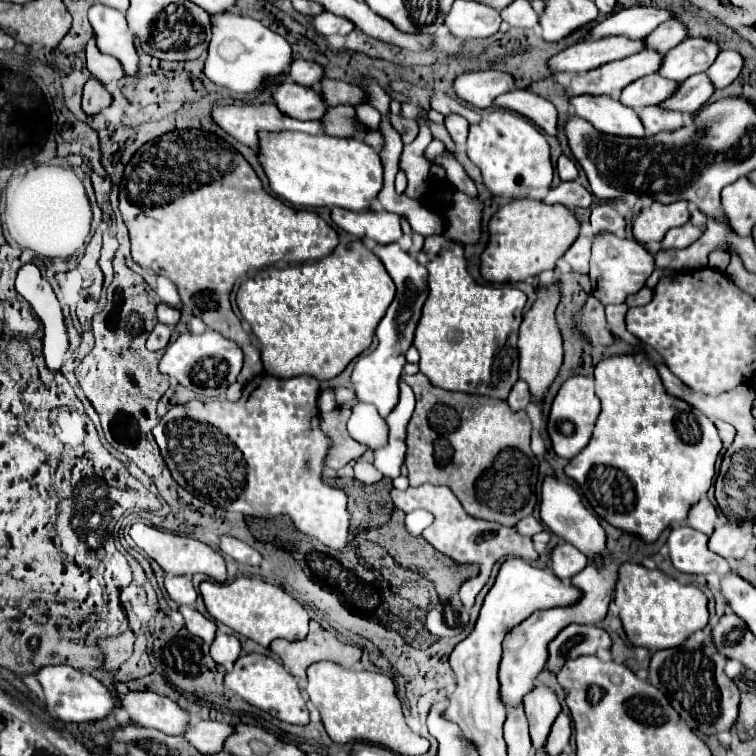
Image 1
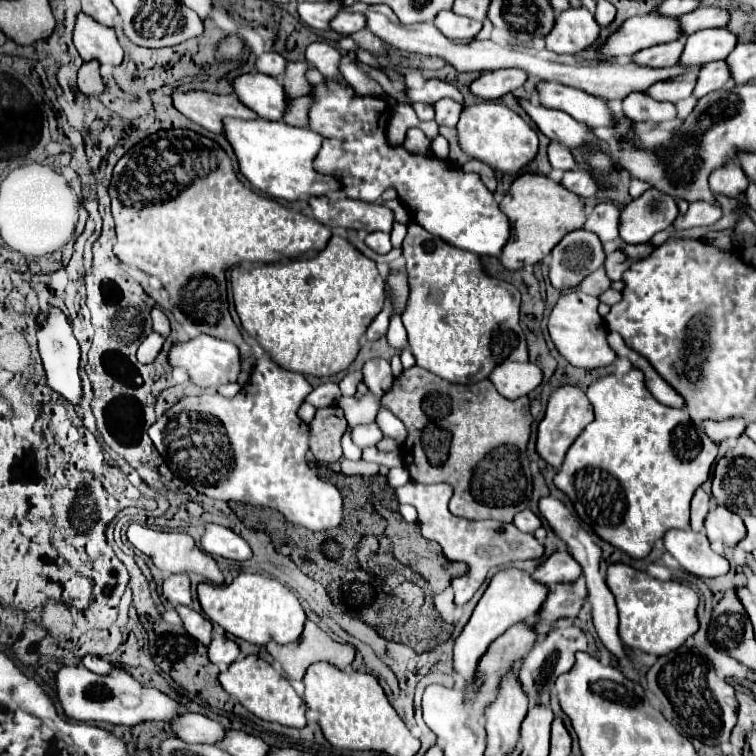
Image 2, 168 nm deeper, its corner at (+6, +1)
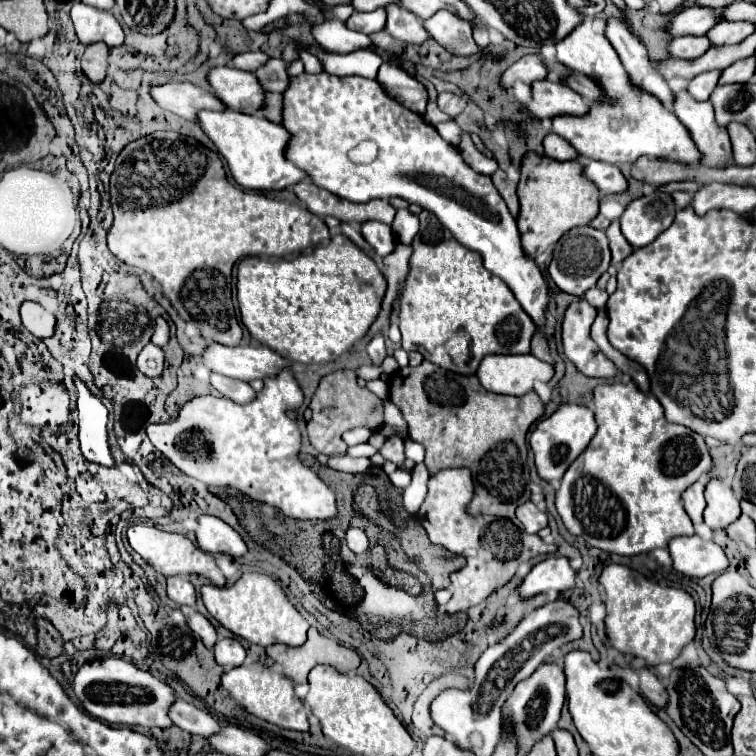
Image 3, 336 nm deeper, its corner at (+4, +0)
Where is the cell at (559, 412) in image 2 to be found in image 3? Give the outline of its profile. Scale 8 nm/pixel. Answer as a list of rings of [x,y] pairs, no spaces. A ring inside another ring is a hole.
[[[576,403],[560,405],[548,419],[540,421],[530,435],[530,447],[536,457],[538,475],[548,483],[556,485],[570,467],[570,463],[586,449],[594,433],[596,433],[596,419],[586,405],[576,405]]]

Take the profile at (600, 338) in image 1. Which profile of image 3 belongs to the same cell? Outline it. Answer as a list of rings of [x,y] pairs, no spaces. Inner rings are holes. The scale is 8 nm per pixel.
[[[586,299],[572,301],[566,307],[562,321],[564,355],[586,377],[614,377],[616,365],[600,351],[600,347],[596,347],[596,343],[592,343],[592,319],[596,319],[596,307]]]

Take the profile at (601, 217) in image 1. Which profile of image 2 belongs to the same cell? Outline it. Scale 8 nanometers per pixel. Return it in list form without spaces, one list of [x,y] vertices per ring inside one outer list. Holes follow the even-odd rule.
[[[610,202],[598,204],[588,216],[584,228],[598,234],[602,242],[616,240],[618,238],[618,208]]]

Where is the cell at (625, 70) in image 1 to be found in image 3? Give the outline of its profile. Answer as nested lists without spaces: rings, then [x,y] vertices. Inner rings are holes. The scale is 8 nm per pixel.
[[[692,35],[674,37],[668,43],[668,53],[670,57],[676,57],[676,59],[696,59],[704,55],[708,49],[710,49],[710,43],[704,35],[702,37],[692,37]]]

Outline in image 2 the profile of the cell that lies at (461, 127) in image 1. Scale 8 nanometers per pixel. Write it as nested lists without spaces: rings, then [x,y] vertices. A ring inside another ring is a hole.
[[[442,98],[438,102],[434,102],[434,110],[436,110],[436,122],[440,126],[456,126],[460,112],[462,112],[462,104],[458,104],[452,98]]]

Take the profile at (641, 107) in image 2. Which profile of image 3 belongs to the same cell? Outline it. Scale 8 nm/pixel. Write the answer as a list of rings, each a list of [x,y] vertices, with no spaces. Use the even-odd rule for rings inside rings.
[[[610,17],[606,21],[606,37],[616,49],[620,61],[624,63],[624,69],[628,71],[628,77],[632,79],[632,85],[640,91],[648,91],[650,95],[656,95],[660,103],[668,107],[668,111],[674,109],[674,93],[668,87],[668,83],[650,67],[650,59],[646,55],[646,49],[640,45],[636,37],[630,35],[628,27],[622,19]]]

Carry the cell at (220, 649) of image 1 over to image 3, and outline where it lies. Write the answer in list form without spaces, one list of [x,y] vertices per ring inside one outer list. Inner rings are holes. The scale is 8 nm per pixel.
[[[220,639],[214,645],[214,655],[216,655],[216,663],[230,669],[230,667],[238,667],[244,663],[246,651],[240,645],[240,641],[236,639]]]

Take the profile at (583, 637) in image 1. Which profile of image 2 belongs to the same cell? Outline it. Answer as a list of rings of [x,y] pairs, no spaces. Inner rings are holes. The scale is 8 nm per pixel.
[[[566,626],[560,630],[554,630],[546,636],[546,640],[536,642],[532,652],[524,658],[520,670],[518,670],[518,682],[522,690],[526,692],[530,706],[540,704],[540,706],[550,706],[550,694],[554,688],[554,682],[560,674],[568,672],[574,666],[574,654],[578,650],[586,650],[586,636],[580,628],[576,626]]]

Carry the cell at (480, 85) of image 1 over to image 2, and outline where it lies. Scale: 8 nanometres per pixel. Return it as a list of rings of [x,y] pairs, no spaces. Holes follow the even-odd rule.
[[[504,68],[494,72],[484,72],[472,82],[472,92],[484,100],[498,100],[508,92],[514,92],[528,80],[528,74],[520,68]]]

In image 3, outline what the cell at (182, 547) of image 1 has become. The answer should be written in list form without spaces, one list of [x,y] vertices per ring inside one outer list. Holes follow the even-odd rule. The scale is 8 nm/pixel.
[[[138,523],[138,525],[132,525],[128,529],[128,541],[132,545],[132,549],[136,553],[142,555],[142,559],[146,559],[158,573],[170,577],[170,575],[190,575],[190,573],[196,573],[196,575],[204,575],[208,577],[216,587],[224,587],[226,585],[226,579],[222,575],[222,571],[218,569],[214,557],[210,553],[204,553],[202,549],[198,549],[188,537],[184,535],[178,535],[178,533],[166,533],[166,531],[160,531],[156,527],[148,527],[144,523]]]

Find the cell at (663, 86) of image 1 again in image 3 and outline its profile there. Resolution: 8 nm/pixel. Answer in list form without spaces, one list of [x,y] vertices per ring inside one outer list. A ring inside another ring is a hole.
[[[706,71],[700,73],[698,77],[694,77],[688,85],[688,93],[696,99],[696,101],[706,101],[710,97],[710,93],[716,89],[720,71]]]

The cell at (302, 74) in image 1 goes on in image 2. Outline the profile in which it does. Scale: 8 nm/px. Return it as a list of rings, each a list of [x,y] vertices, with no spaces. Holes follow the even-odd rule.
[[[266,52],[256,58],[256,70],[268,76],[274,76],[274,78],[282,76],[284,66],[286,66],[286,60],[276,52]]]

